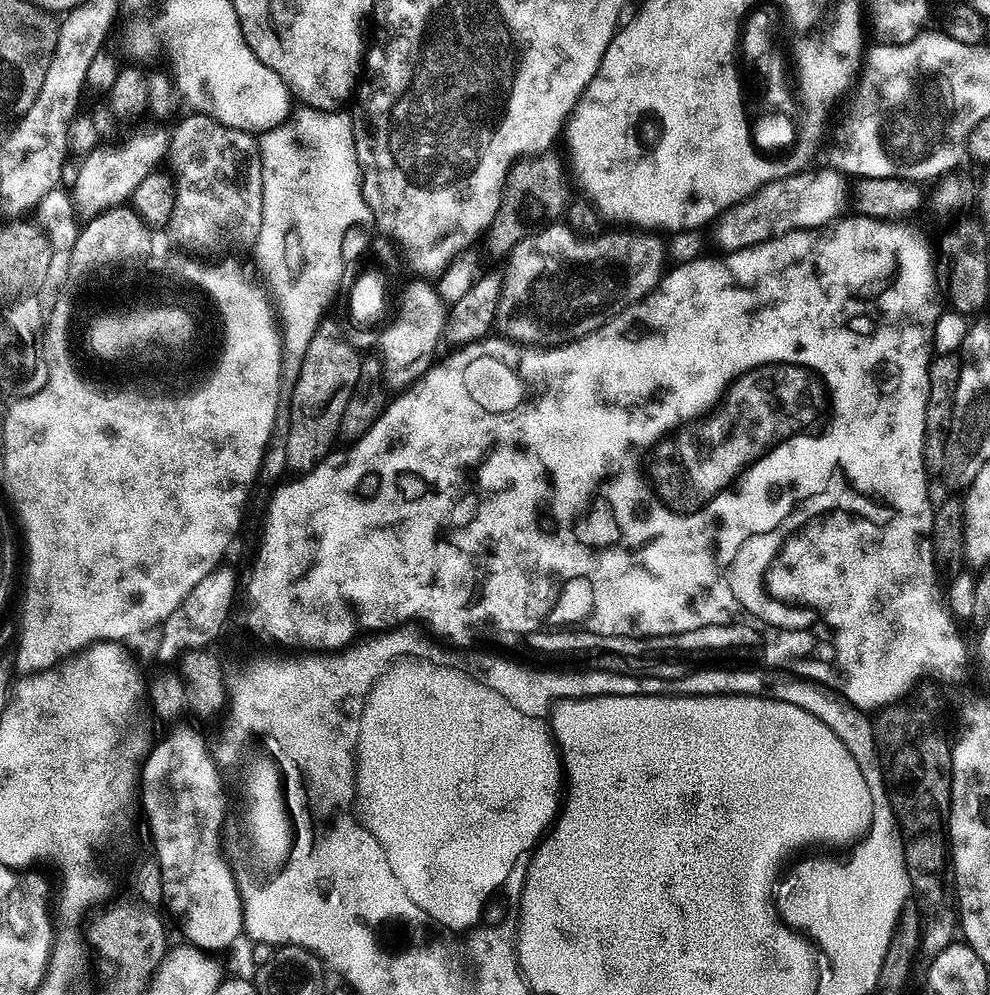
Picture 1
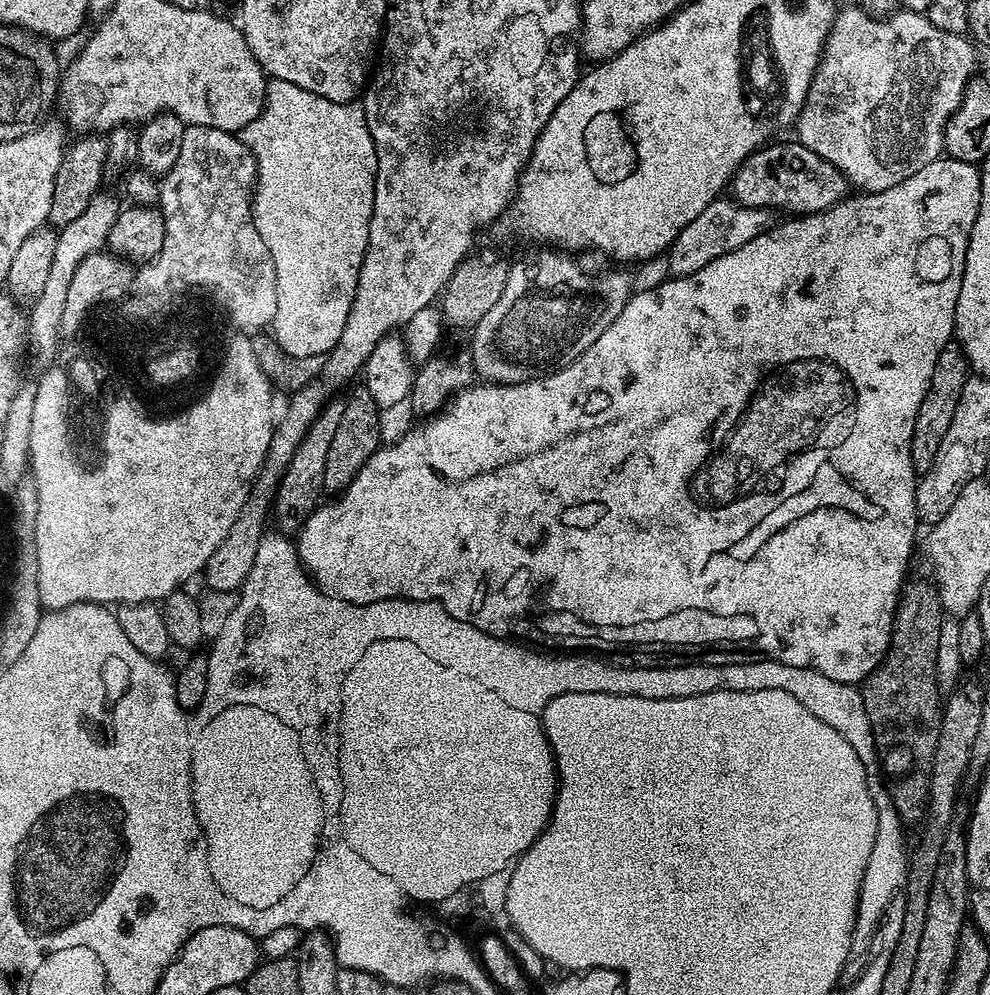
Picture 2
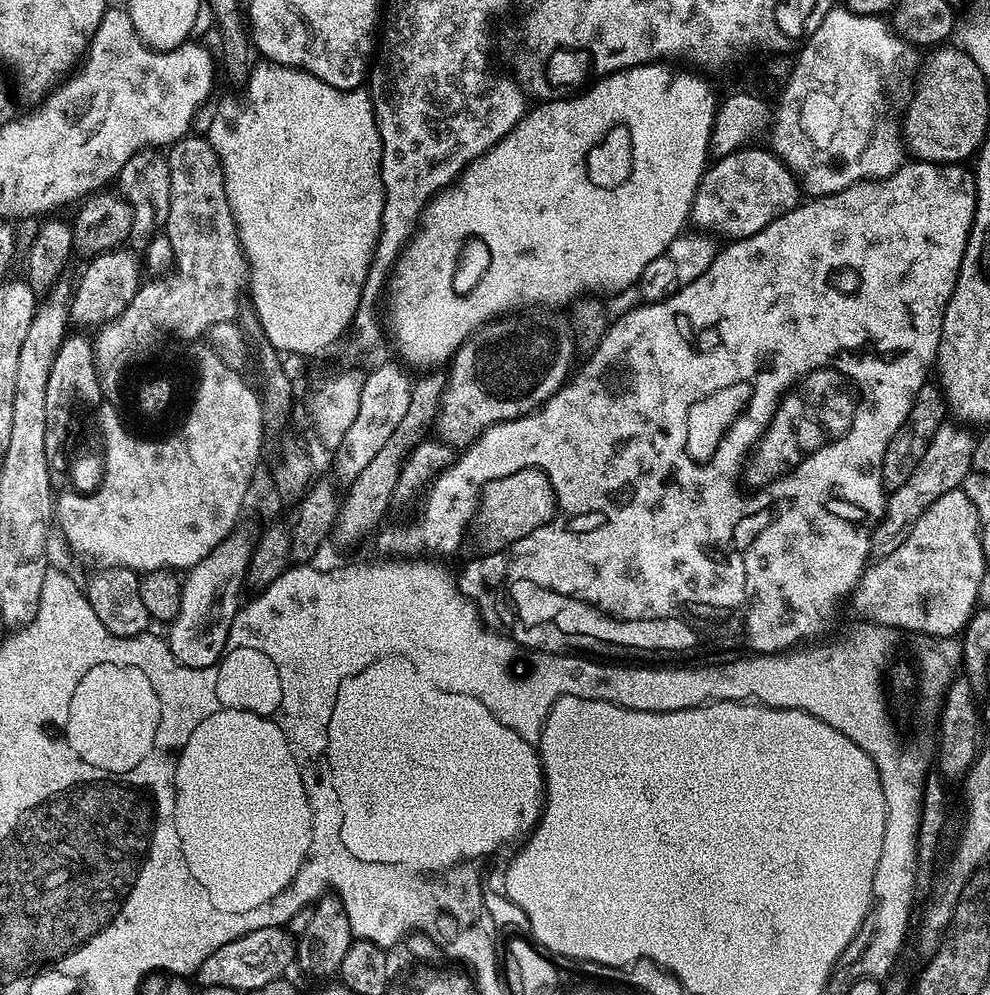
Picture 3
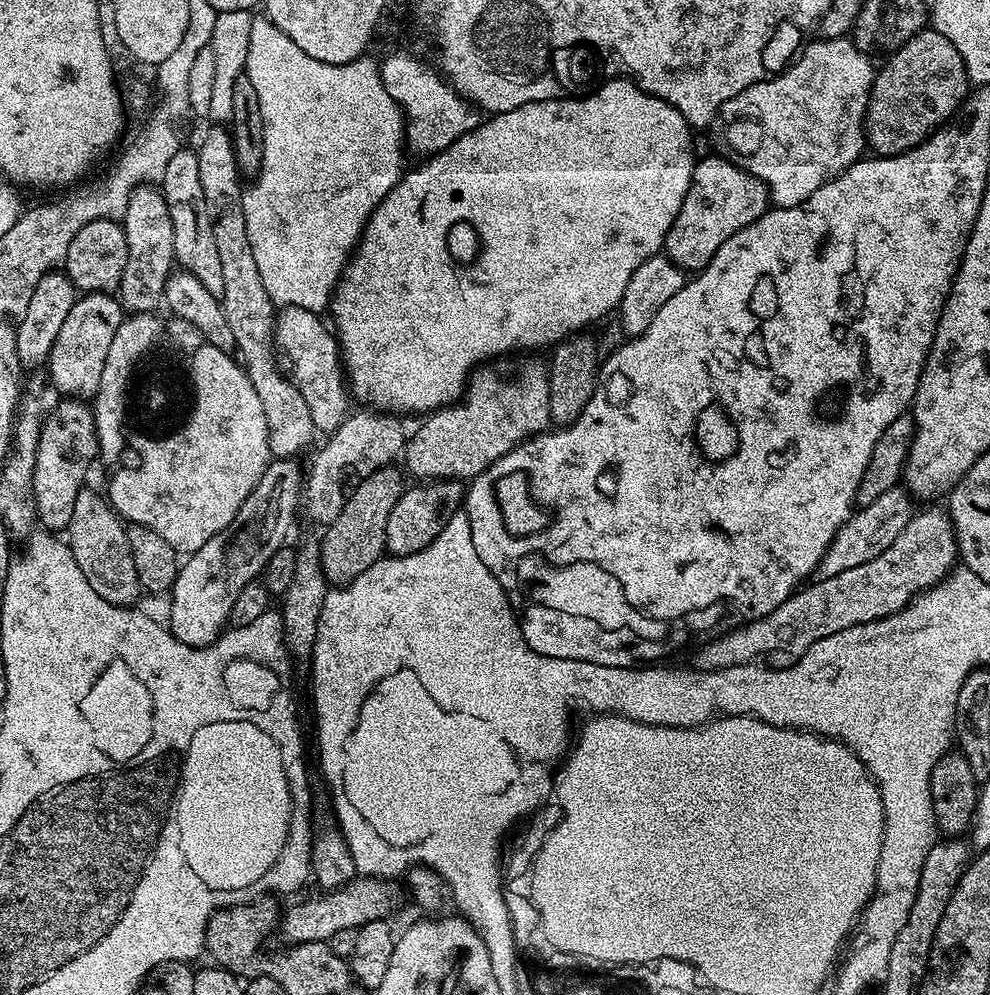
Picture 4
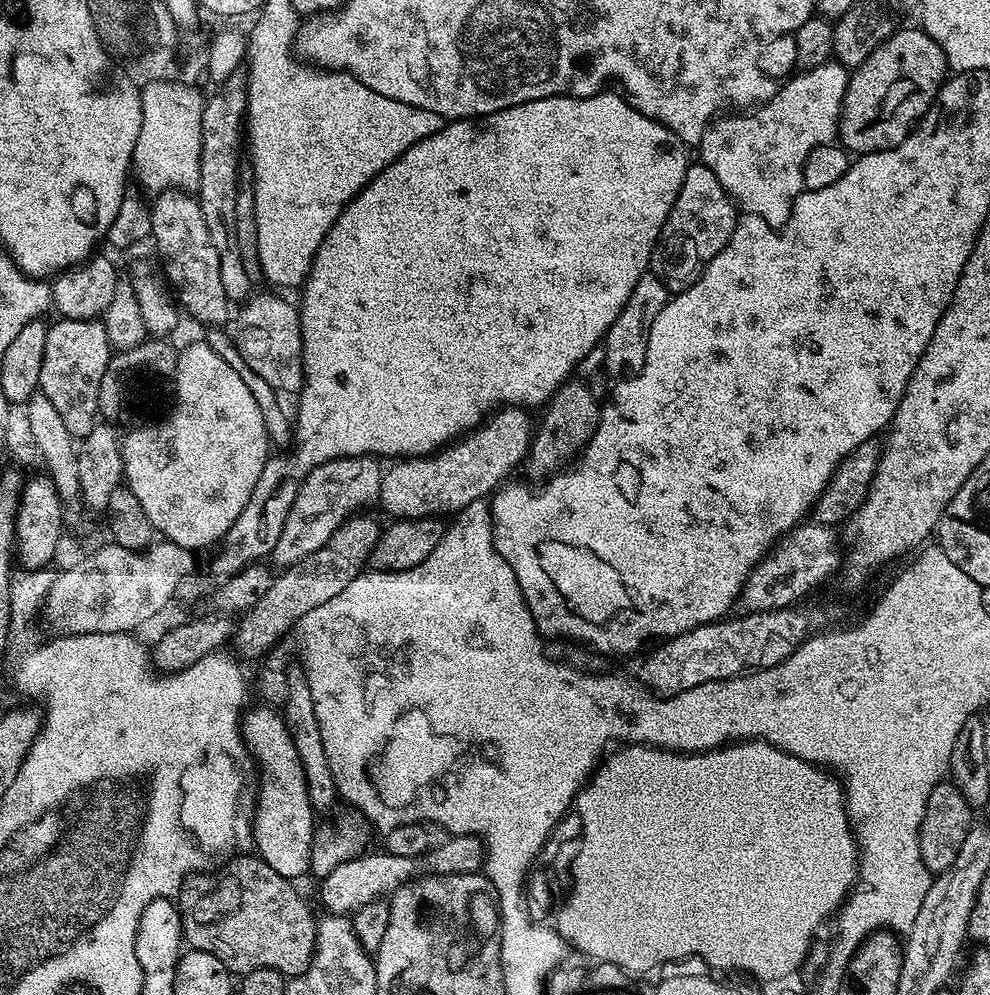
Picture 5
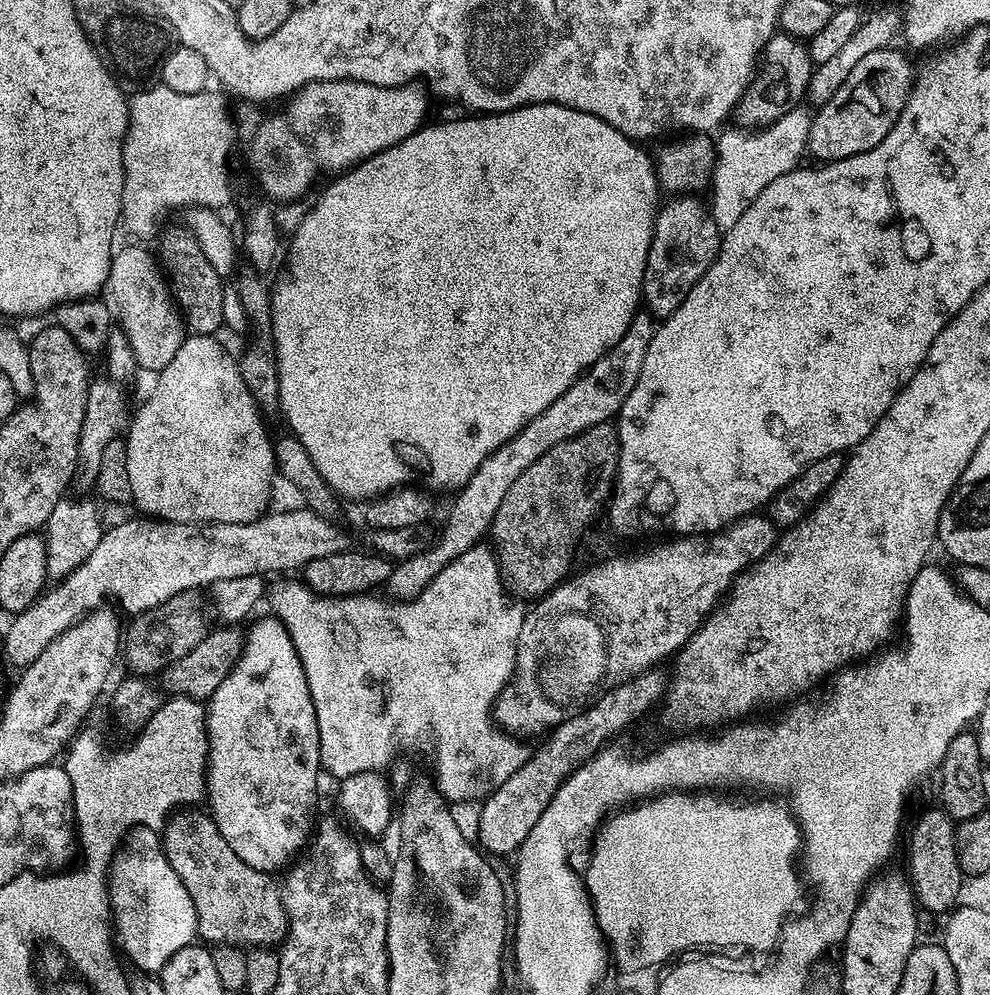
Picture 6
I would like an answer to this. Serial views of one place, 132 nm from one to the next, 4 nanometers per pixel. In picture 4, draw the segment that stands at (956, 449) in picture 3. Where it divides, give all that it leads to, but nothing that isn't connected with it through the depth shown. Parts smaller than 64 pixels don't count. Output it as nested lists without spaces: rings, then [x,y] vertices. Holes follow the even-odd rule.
[[[897,486],[874,498],[874,502],[857,507],[838,534],[834,534],[824,557],[818,562],[815,579],[834,578],[842,574],[842,570],[851,570],[854,566],[862,566],[862,562],[870,562],[870,558],[878,558],[878,554],[882,554],[882,550],[886,550],[890,542],[894,542],[894,538],[898,538],[898,534],[902,534],[902,530],[912,521],[912,504],[913,497],[903,487]]]

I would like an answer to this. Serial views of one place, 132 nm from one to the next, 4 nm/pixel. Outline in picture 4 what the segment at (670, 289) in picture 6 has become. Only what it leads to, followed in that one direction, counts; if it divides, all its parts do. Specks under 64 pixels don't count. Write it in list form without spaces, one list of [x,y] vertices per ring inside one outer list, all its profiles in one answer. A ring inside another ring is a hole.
[[[711,155],[701,160],[699,157],[693,163],[690,190],[686,190],[682,210],[678,210],[678,218],[674,218],[662,249],[663,255],[688,274],[695,274],[708,265],[726,238],[750,226],[750,222],[770,208],[768,187],[762,181],[726,157]]]

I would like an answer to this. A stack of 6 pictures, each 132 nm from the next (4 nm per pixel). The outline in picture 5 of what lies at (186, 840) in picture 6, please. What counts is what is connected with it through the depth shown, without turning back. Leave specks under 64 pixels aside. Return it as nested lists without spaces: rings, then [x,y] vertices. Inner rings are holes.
[[[251,854],[252,856],[244,856],[241,860],[232,858],[223,865],[224,868],[224,884],[220,884],[220,880],[211,871],[193,872],[184,880],[178,893],[178,907],[180,909],[180,922],[182,925],[182,936],[186,941],[189,949],[205,952],[206,954],[214,954],[214,958],[218,958],[225,964],[228,971],[233,974],[243,974],[245,972],[253,972],[254,970],[262,970],[269,968],[270,970],[278,970],[285,978],[300,975],[310,966],[312,956],[316,952],[316,926],[318,923],[317,917],[312,917],[312,912],[308,909],[308,904],[302,897],[296,893],[297,885],[291,880],[287,880],[282,874],[278,874],[274,870],[270,870],[270,866],[265,860],[260,859],[259,855]]]

